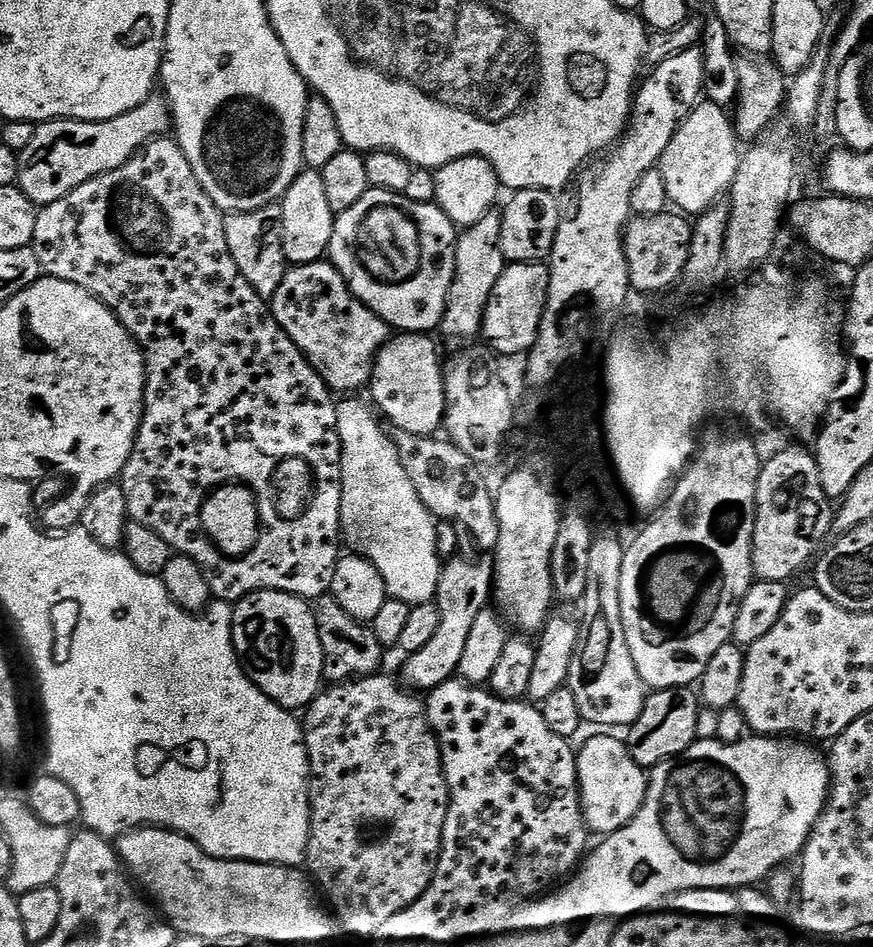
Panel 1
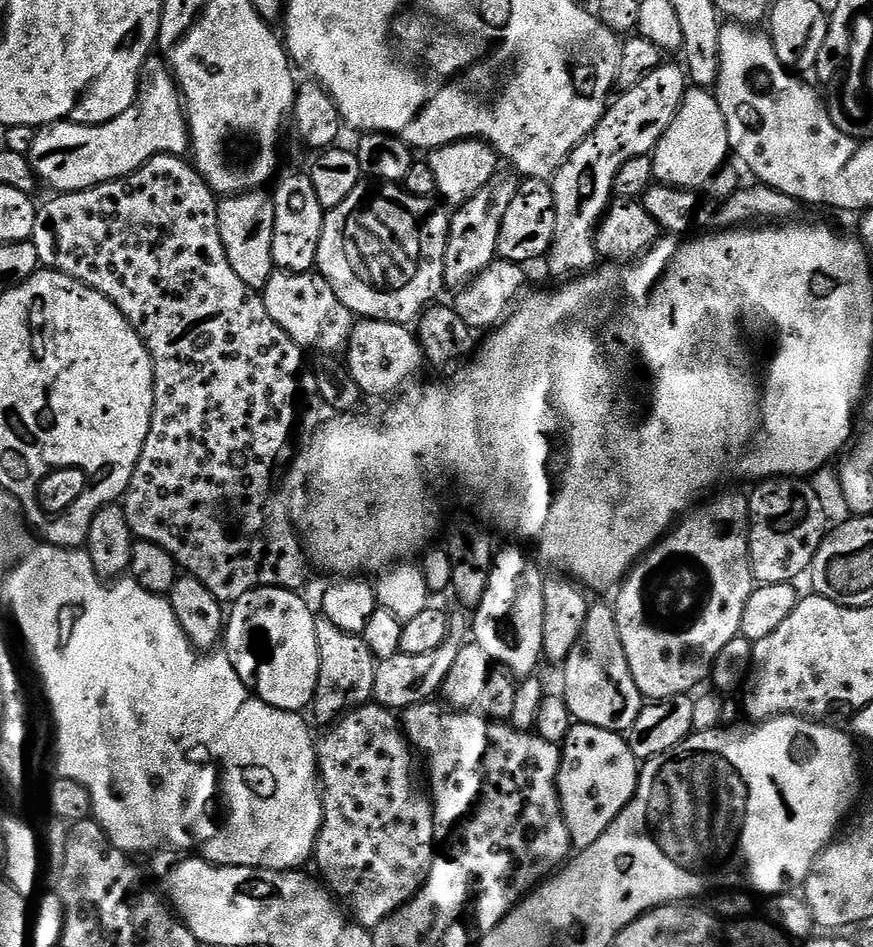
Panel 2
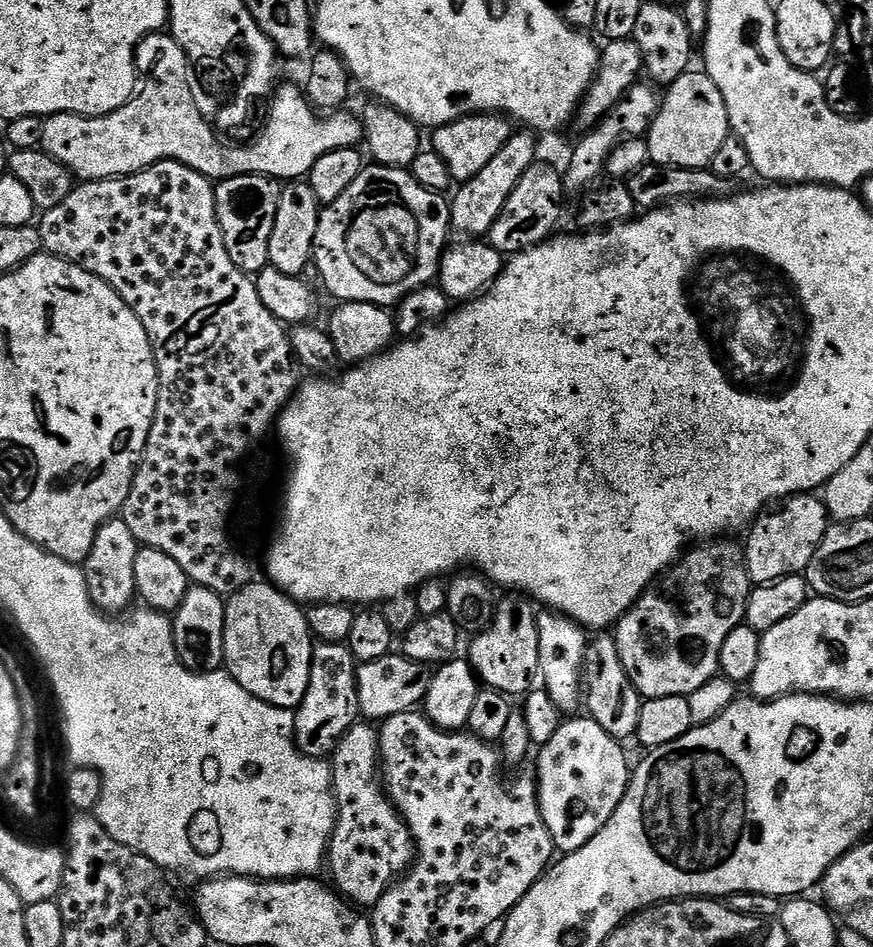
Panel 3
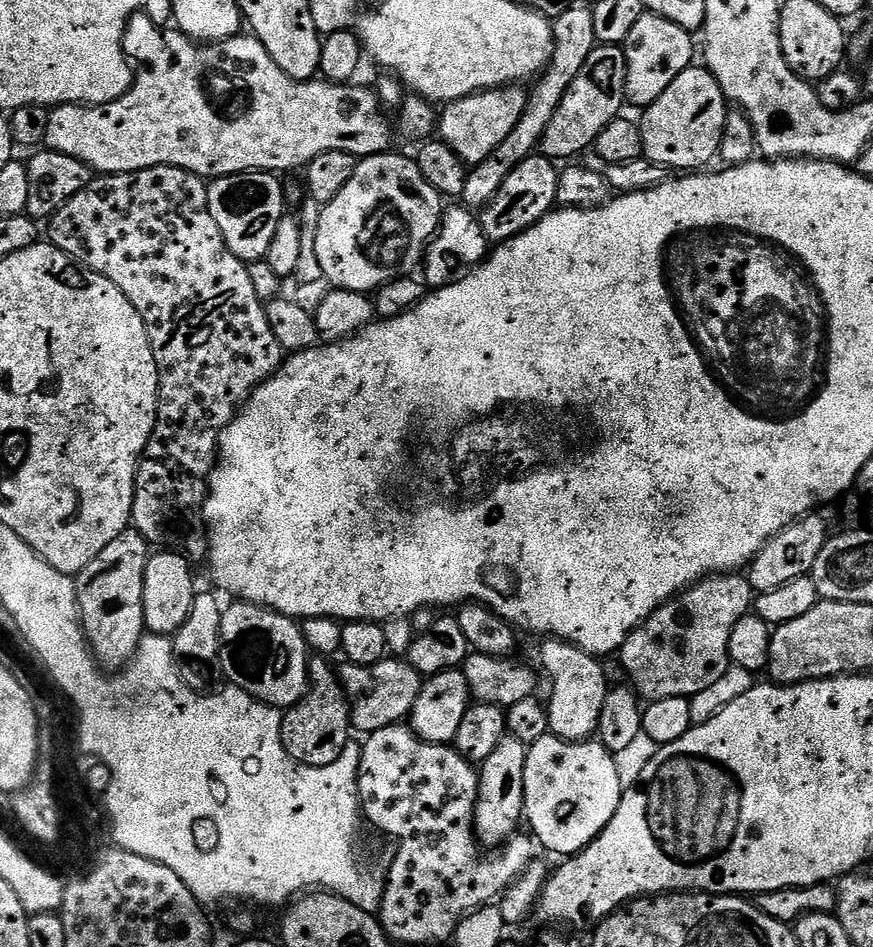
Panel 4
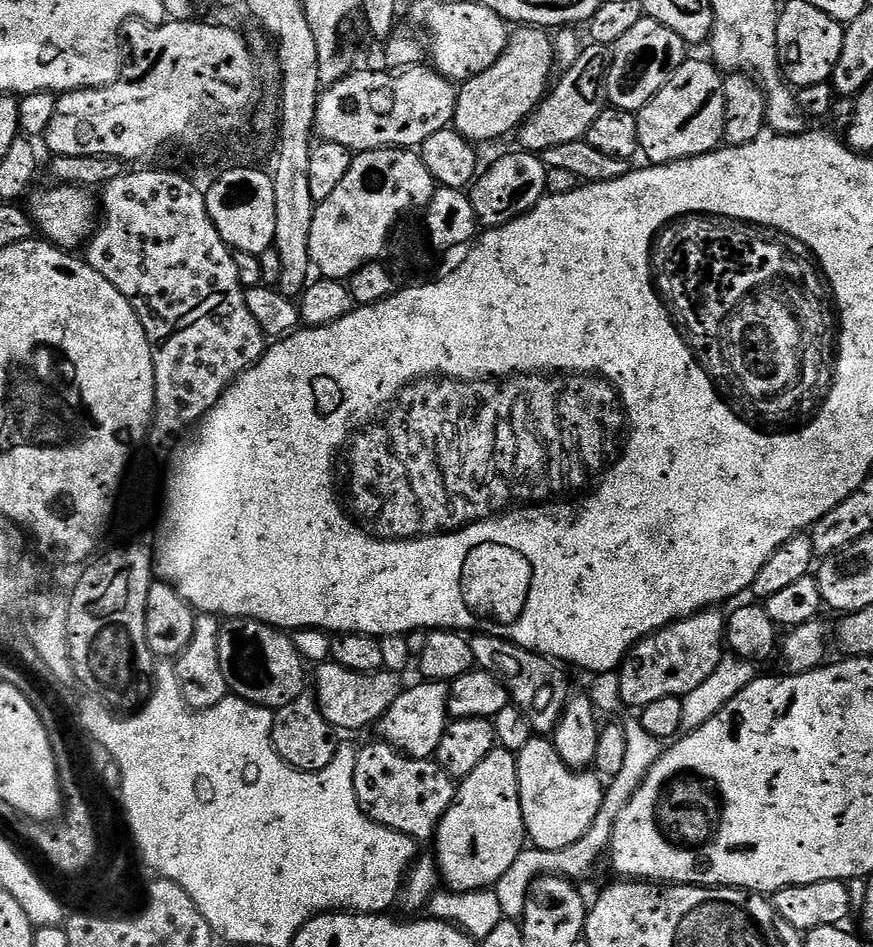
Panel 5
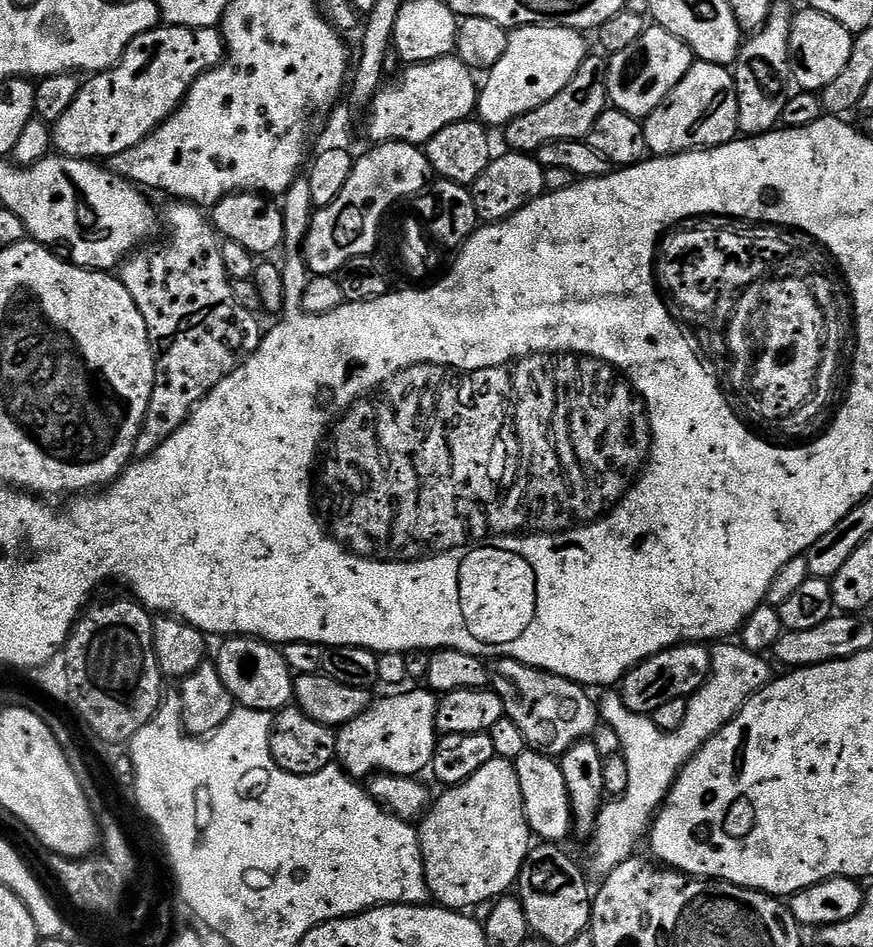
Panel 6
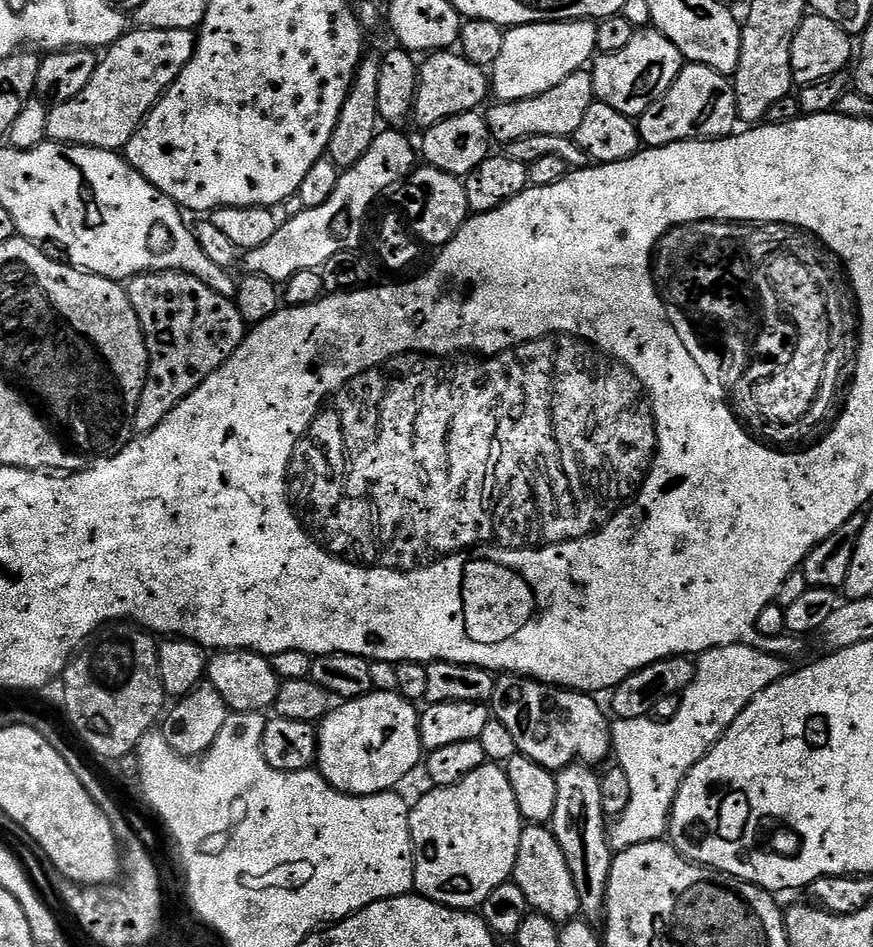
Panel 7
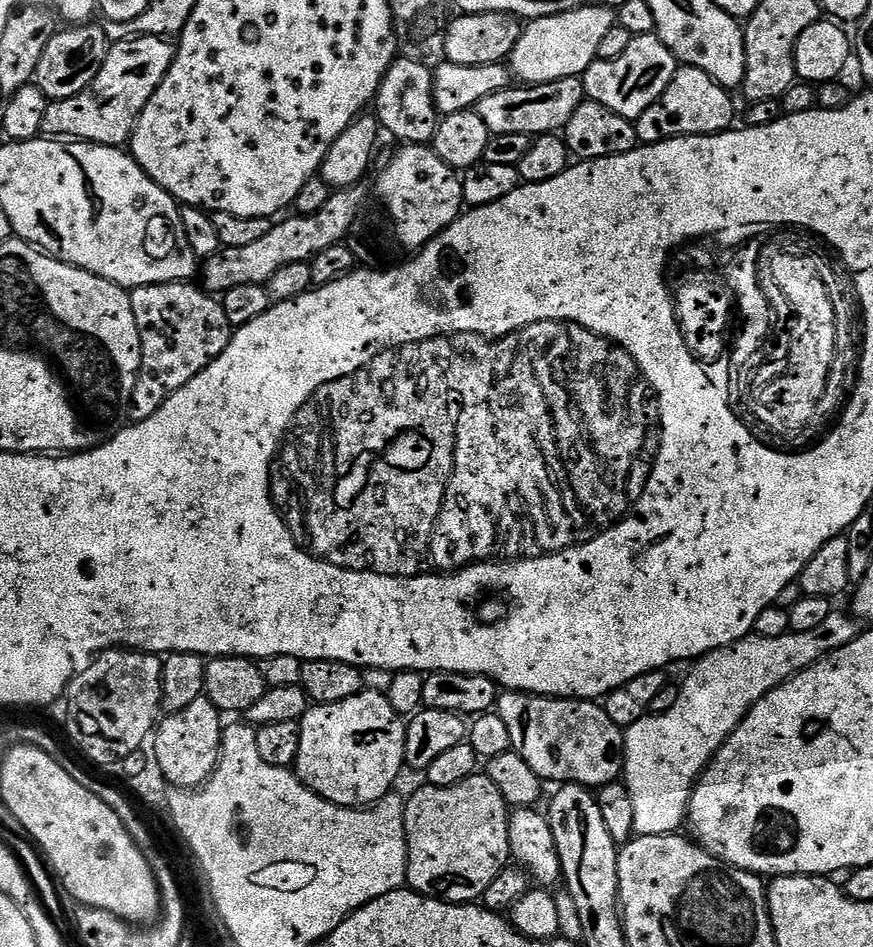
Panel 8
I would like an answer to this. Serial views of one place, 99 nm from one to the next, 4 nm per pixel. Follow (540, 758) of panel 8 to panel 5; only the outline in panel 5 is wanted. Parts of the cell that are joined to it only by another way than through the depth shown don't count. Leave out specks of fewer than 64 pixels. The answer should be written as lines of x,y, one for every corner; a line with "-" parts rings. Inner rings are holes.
476,634
471,637
471,641
479,671
489,672
504,683
511,703
517,704
526,718
530,718
533,733
555,733
556,723
563,716
570,699
568,680
564,677
565,669
557,661
526,650
511,640

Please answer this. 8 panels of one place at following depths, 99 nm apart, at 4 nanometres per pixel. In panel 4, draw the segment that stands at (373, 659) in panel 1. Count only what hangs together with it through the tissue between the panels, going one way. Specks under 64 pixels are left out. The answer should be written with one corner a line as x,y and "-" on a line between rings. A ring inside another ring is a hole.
313,655
308,662
308,690
303,698
284,712
282,722
282,746
292,760
311,768
325,768
346,750
353,735
352,705
340,681
340,673
327,656

